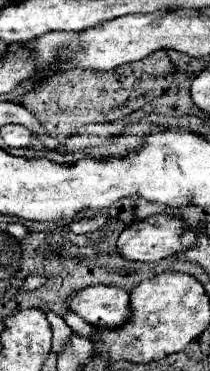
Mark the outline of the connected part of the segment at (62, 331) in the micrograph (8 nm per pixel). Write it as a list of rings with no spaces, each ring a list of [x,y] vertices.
[[[46,311],[46,319],[48,319],[48,323],[50,323],[52,331],[54,331],[52,349],[58,353],[58,351],[62,351],[62,347],[66,345],[66,339],[70,339],[72,329],[70,329],[70,327],[64,323],[64,319],[60,319],[60,315],[56,315],[56,313]]]

